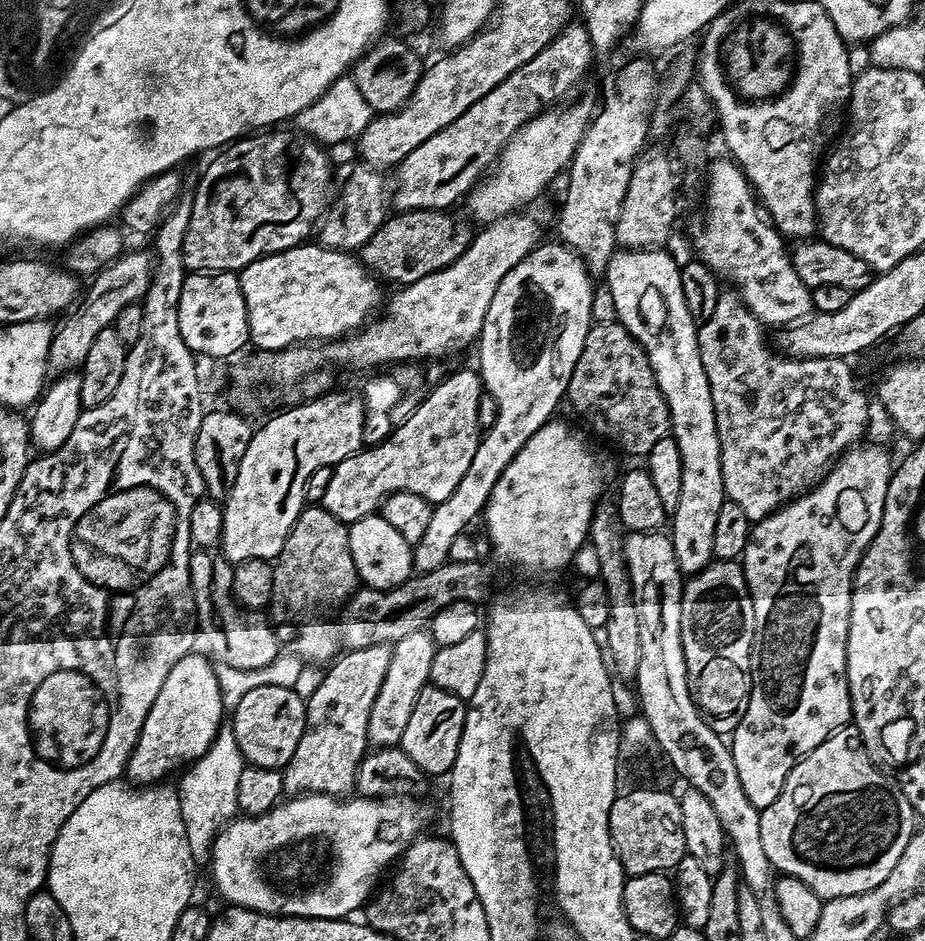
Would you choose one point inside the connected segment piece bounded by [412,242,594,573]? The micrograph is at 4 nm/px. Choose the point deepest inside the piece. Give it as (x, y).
(538, 319)

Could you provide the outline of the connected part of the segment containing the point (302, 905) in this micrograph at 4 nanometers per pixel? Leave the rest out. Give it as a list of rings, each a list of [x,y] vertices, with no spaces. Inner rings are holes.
[[[296,794],[260,816],[233,818],[217,831],[211,843],[212,884],[228,906],[249,908],[271,916],[327,920],[351,917],[367,905],[385,873],[399,861],[409,844],[427,829],[424,827],[428,824],[428,808],[416,799],[420,798],[408,794],[383,798],[359,794],[351,798]]]

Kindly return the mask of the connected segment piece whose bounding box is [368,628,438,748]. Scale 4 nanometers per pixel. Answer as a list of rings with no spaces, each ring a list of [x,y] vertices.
[[[424,628],[414,630],[406,634],[406,638],[398,638],[392,644],[390,666],[370,710],[368,743],[372,748],[394,748],[399,745],[402,733],[406,731],[406,722],[410,722],[410,714],[414,714],[414,702],[418,702],[418,694],[422,694],[430,681],[430,665],[434,662],[437,647],[432,633]]]

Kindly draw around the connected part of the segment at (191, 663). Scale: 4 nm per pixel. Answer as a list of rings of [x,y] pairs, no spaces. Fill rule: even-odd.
[[[196,650],[189,652],[176,663],[174,670],[170,670],[166,682],[162,682],[162,690],[158,694],[158,698],[154,698],[154,706],[150,706],[150,714],[146,714],[146,722],[142,722],[138,742],[130,754],[126,769],[127,779],[133,785],[151,786],[163,781],[167,777],[164,776],[167,772],[172,772],[175,768],[180,767],[183,769],[185,766],[191,765],[193,760],[205,756],[212,749],[212,743],[216,741],[216,736],[225,723],[226,709],[220,689],[217,665],[207,655],[199,656],[198,653],[199,651]]]

